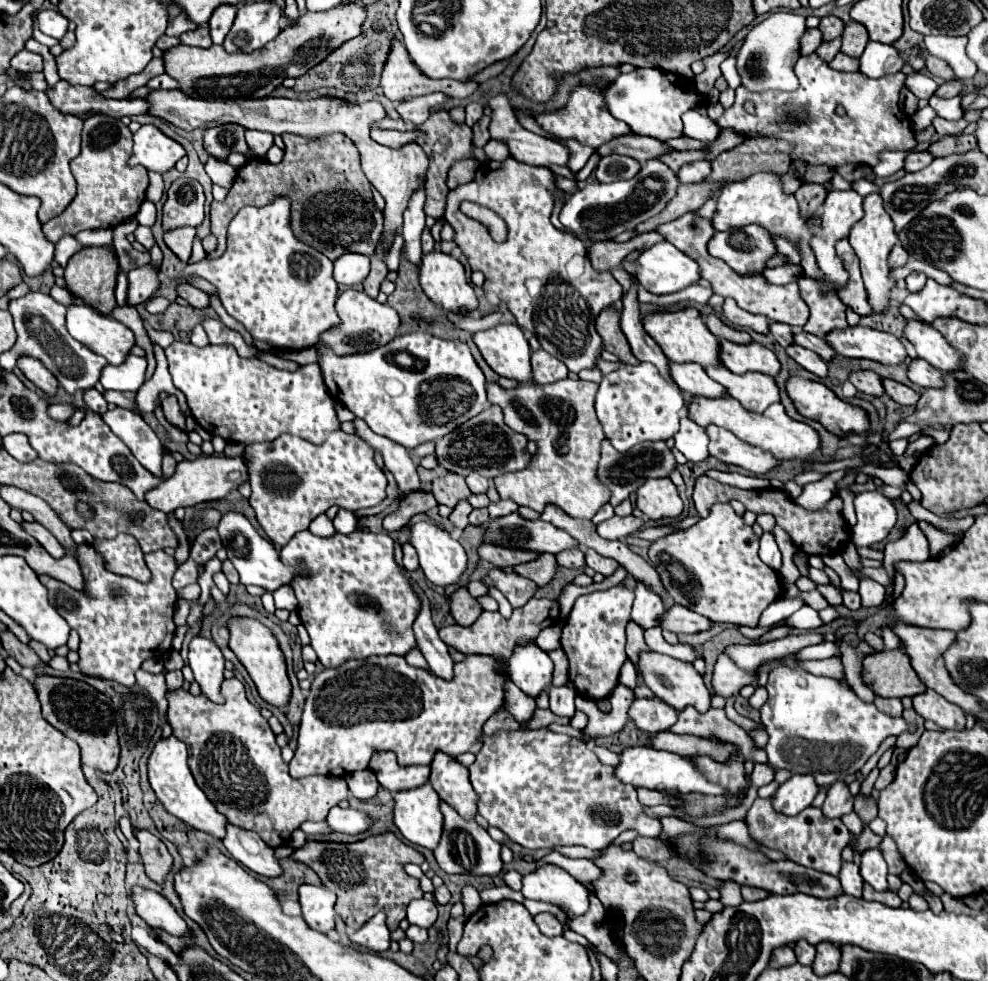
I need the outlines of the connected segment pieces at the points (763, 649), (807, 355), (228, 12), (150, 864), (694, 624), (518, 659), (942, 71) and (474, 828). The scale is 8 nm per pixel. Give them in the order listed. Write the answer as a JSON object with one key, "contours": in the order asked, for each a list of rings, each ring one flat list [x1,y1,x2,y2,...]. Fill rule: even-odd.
{"contours":[[[810,632,810,634,800,634,800,636,786,636,782,640,772,640,772,642,764,642,764,644,748,644,748,646,740,646,740,644,730,644,726,646,724,654,728,654,734,664,738,664,740,668,746,668,748,672,756,672,766,660,772,658,782,658,788,654,794,654,796,650,810,646,810,644,820,644,822,642,822,634,818,632]],[[790,344,790,346,786,348,786,354,788,354,790,358,794,358,802,368,810,370,812,374,816,374,816,376,820,376,820,378,824,378,824,376,828,374,826,362,824,362,816,352,810,352,808,348,802,348,802,346,798,346,798,344]],[[220,6,218,10,212,12,212,18,210,18,210,30,212,30,212,42,214,44,222,44,226,34,230,32,232,28,232,22,234,22,234,16,236,16,236,8,238,6]],[[140,830,136,834,136,838,140,842,140,858,146,868,148,878,154,880,156,884,164,884,164,880,172,868,172,856,166,850,164,842,160,838,156,838,154,834,150,834,148,830]],[[674,604,664,610,662,620,658,620,658,626,662,630,668,630,674,634,680,634,680,632,692,634,692,632,700,632,700,630,710,628,710,620,696,614,696,612,690,612,688,608,682,608,680,604]],[[534,640,516,644,508,660,508,674,512,682,528,696,538,696,550,686,552,668,554,664,550,656]],[[924,52,924,56,926,56,926,68,932,72,932,76,942,78,944,82,950,82,950,80,954,80,954,78,956,78,956,76,954,76,954,72,948,68,948,64,946,64,944,60,934,58,934,56,930,56,928,52]],[[446,802,440,804,440,810,444,814,444,832,438,848,434,850,434,856,440,864,440,868,448,874,476,874,476,876,496,876,500,874,504,862,500,858,500,844,490,838,490,834,476,824,474,820,464,820,454,808,450,808]]]}

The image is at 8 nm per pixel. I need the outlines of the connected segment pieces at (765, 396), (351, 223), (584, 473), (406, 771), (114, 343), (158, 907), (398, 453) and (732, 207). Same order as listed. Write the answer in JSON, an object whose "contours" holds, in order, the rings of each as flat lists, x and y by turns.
{"contours":[[[706,368,708,376,720,382,726,392,736,398,746,410,762,412,770,404,780,402,780,388,774,378,758,372,748,374,734,374,728,368]],[[282,134,282,140,288,142,288,146,280,164,270,164,258,158,248,160,246,168,242,166,238,170,226,200,210,204,212,234,218,238,218,248,212,256,220,256,226,250,226,228,242,206,266,206,278,194,292,198,292,228,302,242,320,250,330,260,336,260,346,252,374,256,382,236,384,216,376,208,372,184,360,168,360,156,352,140,344,134,332,134,320,140]],[[566,378,544,386,520,384,510,390,504,390,498,382,488,382,486,388,488,402,502,408,506,424,538,442,538,452,526,470,494,478,500,498,514,500,536,512,542,512,546,504,556,504,572,518,592,520,600,506,610,498,610,490,596,478,600,442,604,440,602,424,598,424,594,412,598,384]],[[378,752,378,754,370,760,370,768,376,772,380,786,384,786,384,788,390,790,390,792,402,792,402,790,406,790,406,788,418,788,418,786,426,784,426,782,428,782,428,776,430,776,430,766,406,766,406,768,402,768,402,766,396,762,394,752]],[[70,304,66,328,72,338,86,344,92,352,104,356,108,364,122,364,134,346,134,334,124,324,98,314,86,304]],[[136,886,132,890,132,902,136,906,136,914,142,916,148,926,162,928,172,936,194,936,192,930,186,926,184,918,162,894]],[[354,418,352,422,356,426,356,436,366,440,376,454,382,454,386,470,394,476,394,480,402,492,428,488,426,484,420,484,420,478,416,474,416,466,410,460,406,448,402,448,400,444,396,444,384,436,378,436,376,432,370,432,370,426,364,424,364,420]],[[758,172,738,184,726,184,720,190,718,210,712,218,712,226,714,230,728,230,746,224,758,224,770,234,790,240,802,256,802,268,806,276,814,278,818,276,818,262,814,260,814,252,810,252,810,240,816,236,816,232,820,232,820,220,816,216,802,218,794,194,786,194,782,186,782,176,774,176,772,172]]]}

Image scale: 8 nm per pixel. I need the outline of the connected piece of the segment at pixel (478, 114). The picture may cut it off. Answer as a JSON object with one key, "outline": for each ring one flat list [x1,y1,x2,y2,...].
{"outline":[[470,102,466,106,466,124,468,126,474,126,474,122,478,122,484,114,484,104,478,104,478,102]]}

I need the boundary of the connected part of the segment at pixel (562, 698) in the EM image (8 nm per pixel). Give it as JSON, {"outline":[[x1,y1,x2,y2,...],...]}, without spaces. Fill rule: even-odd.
{"outline":[[560,686,560,688,550,688,548,690,550,694,550,710,558,716,568,716,572,718,574,716,574,700,576,700,576,692,570,688,570,686]]}

